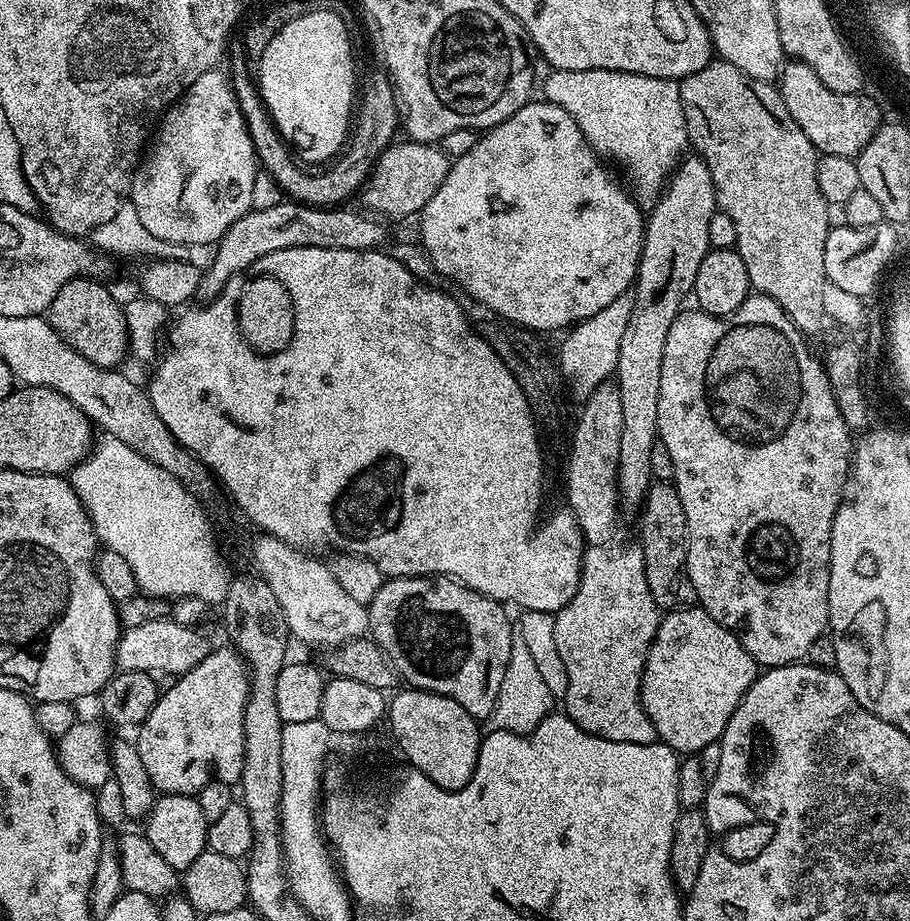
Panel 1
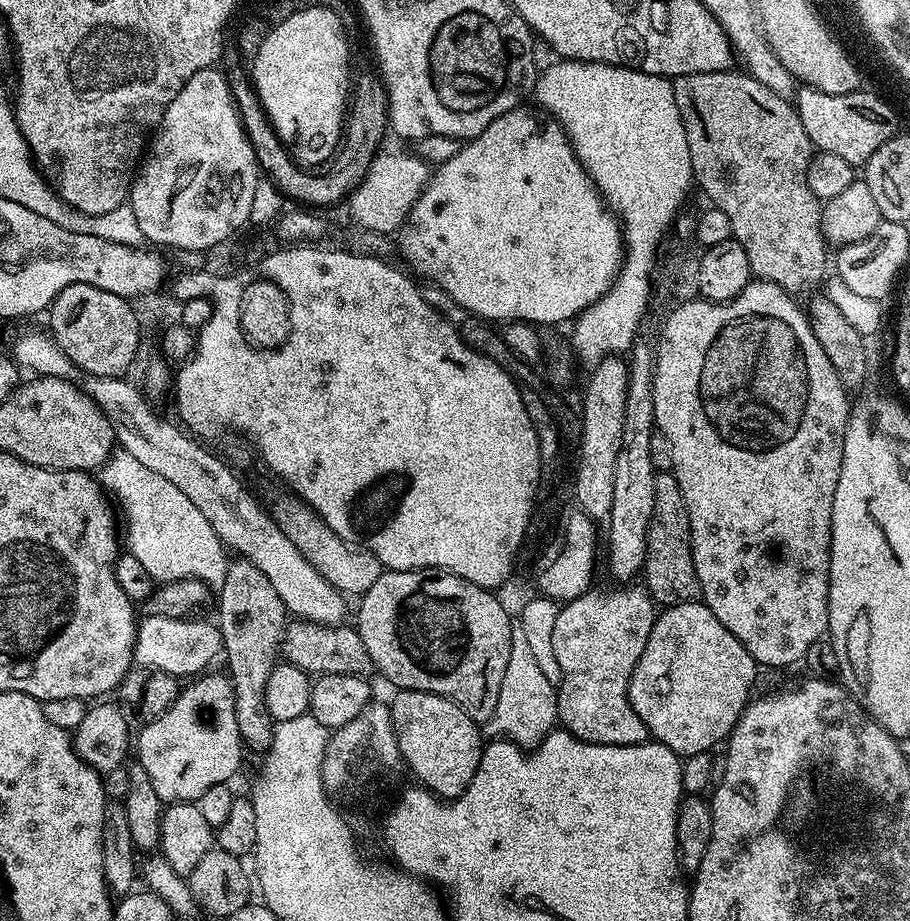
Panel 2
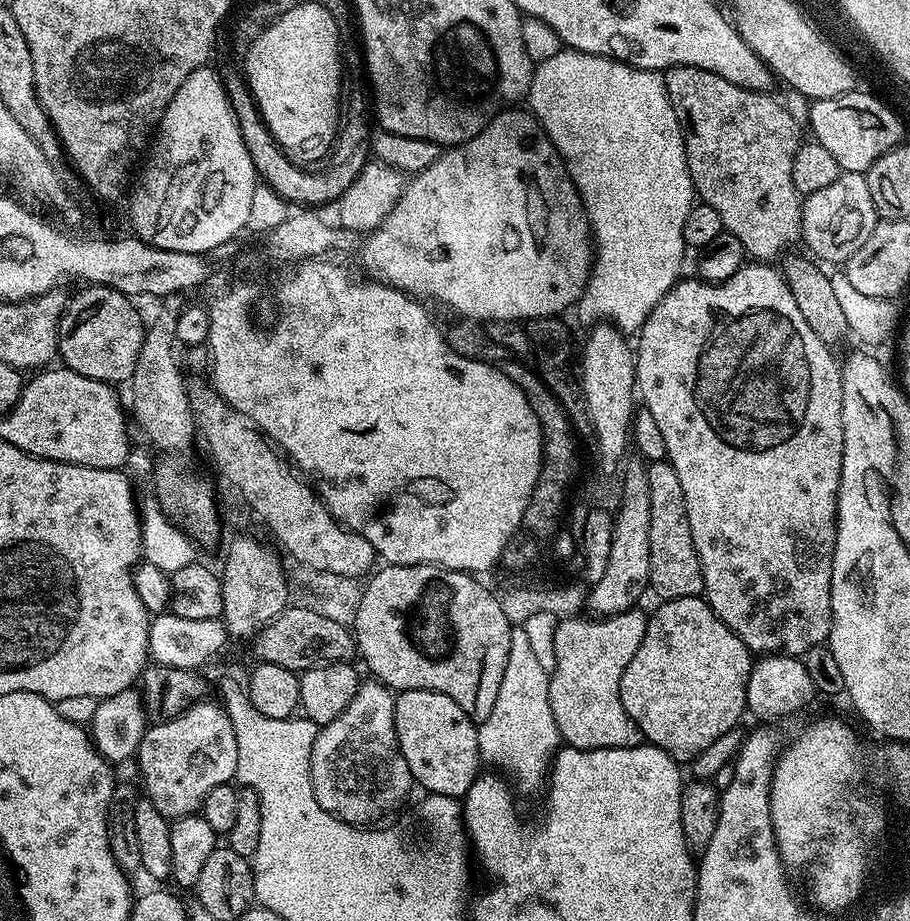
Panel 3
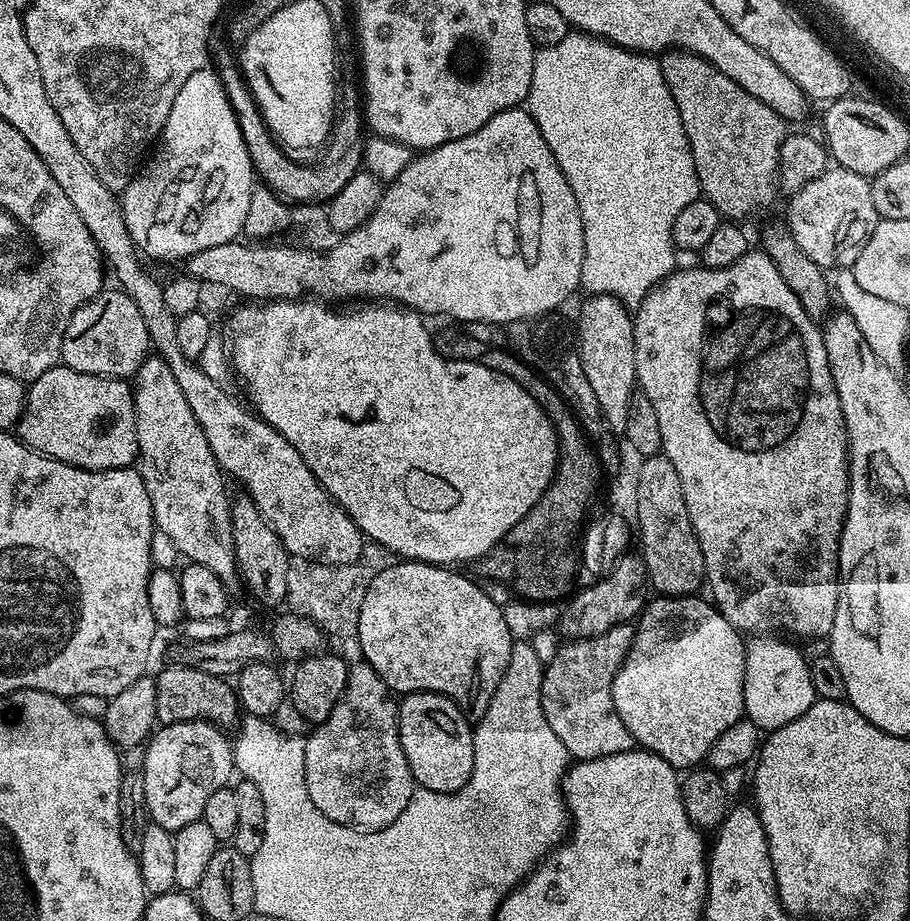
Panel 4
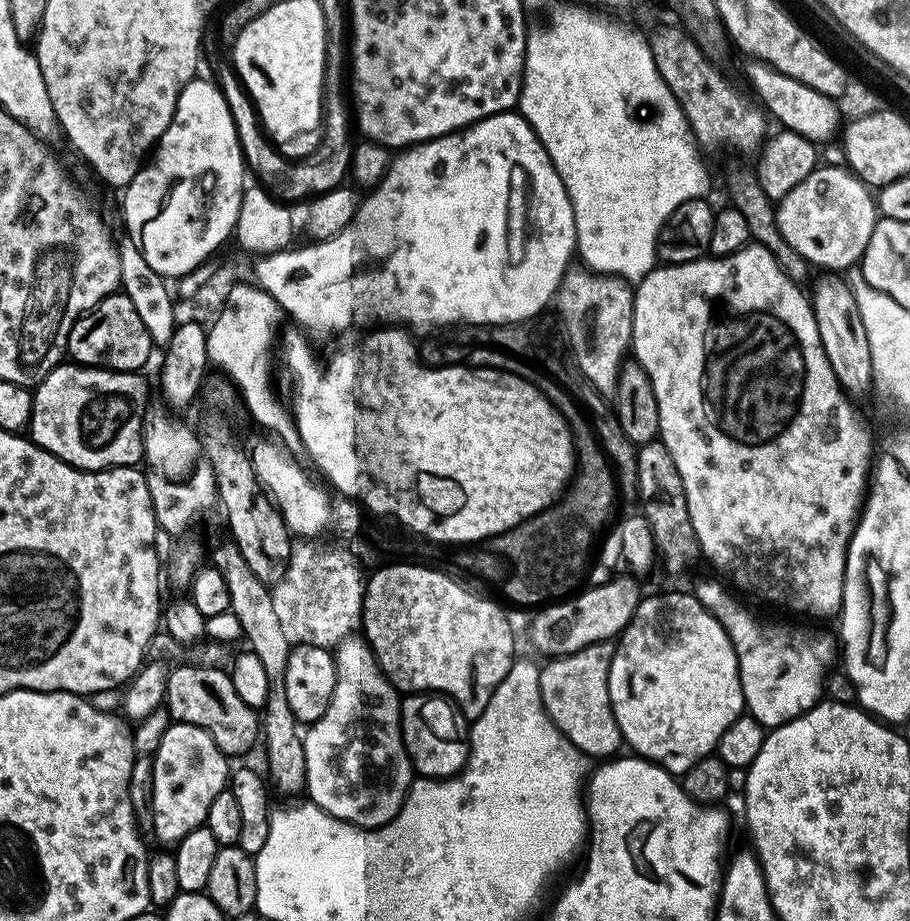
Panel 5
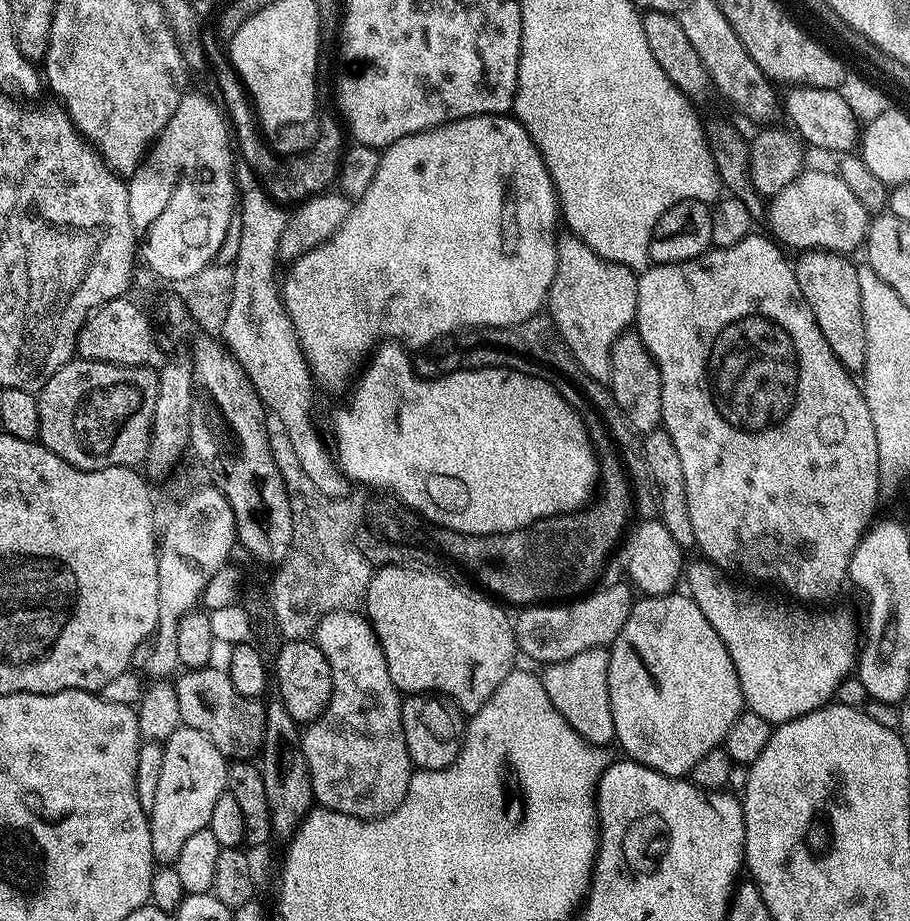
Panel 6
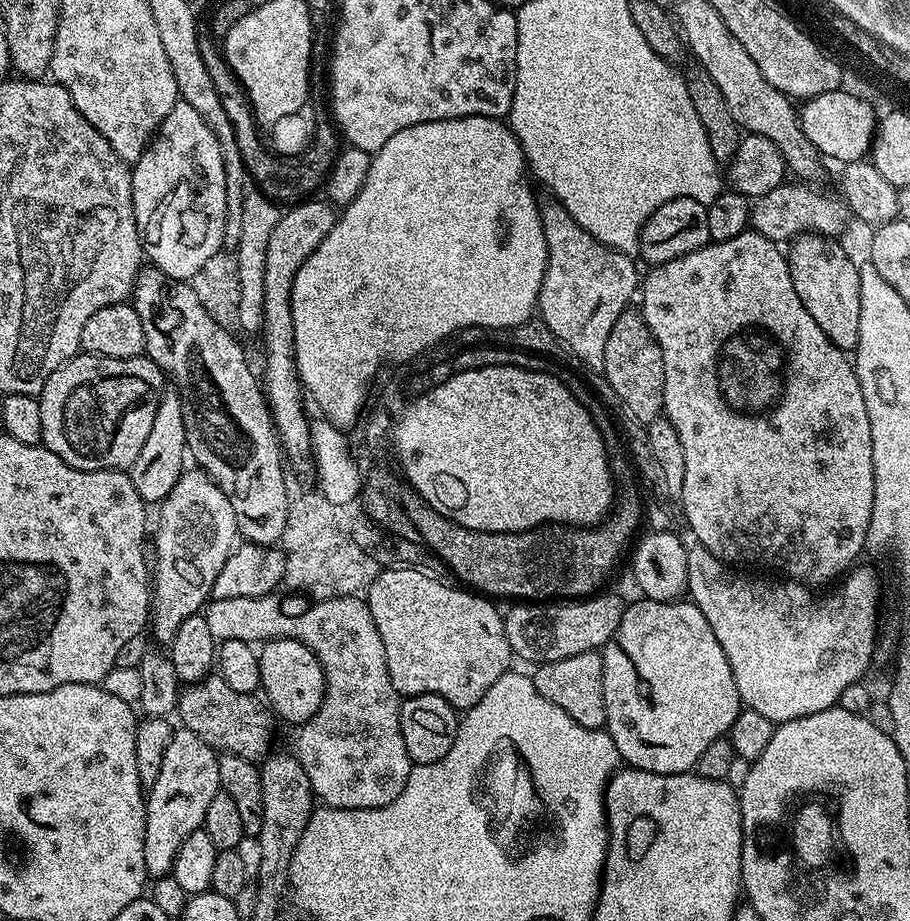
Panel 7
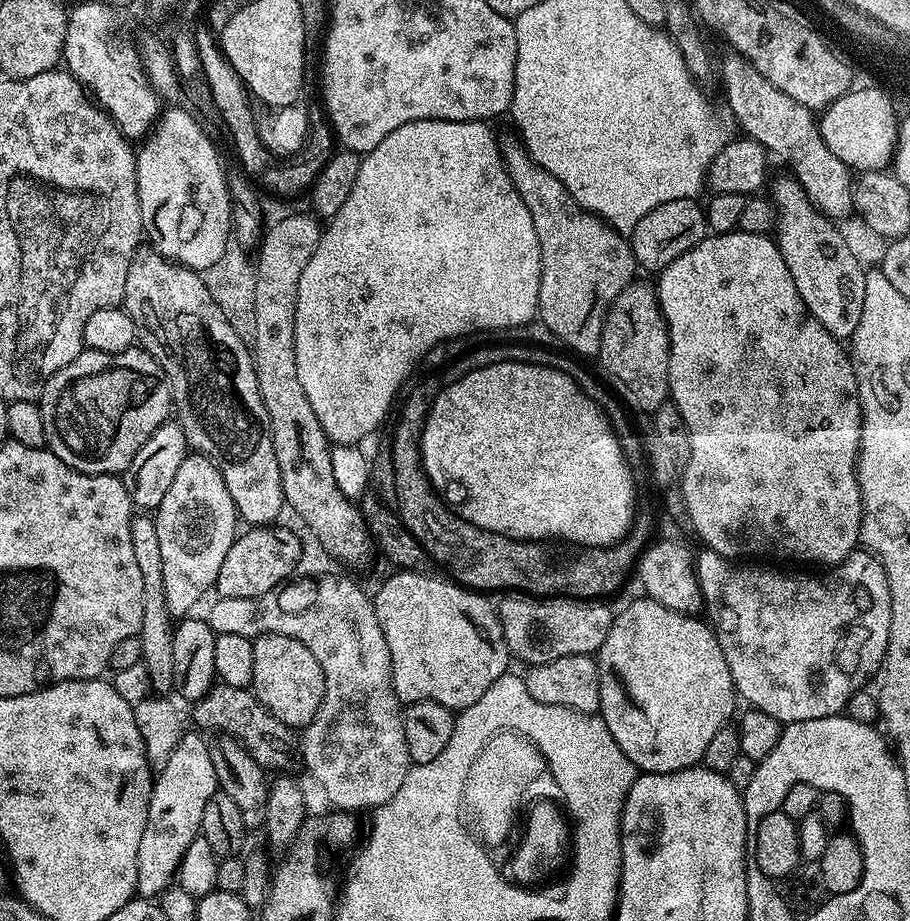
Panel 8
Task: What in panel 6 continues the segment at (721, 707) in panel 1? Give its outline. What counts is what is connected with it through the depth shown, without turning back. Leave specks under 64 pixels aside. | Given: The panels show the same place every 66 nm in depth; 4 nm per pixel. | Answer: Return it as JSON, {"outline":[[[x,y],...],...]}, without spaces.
{"outline":[[[676,595],[644,596],[633,603],[626,626],[618,630],[608,648],[608,689],[615,743],[620,744],[624,751],[621,753],[664,776],[684,778],[702,757],[710,754],[710,750],[723,745],[730,726],[734,726],[746,705],[734,662],[722,638],[718,638],[714,626],[706,622],[706,614],[698,610],[691,596]]]}

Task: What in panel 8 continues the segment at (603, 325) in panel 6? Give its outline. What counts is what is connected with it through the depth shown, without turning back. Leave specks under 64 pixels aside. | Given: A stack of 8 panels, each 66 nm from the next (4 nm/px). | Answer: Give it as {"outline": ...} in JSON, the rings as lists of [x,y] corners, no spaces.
{"outline":[[[519,139],[504,140],[502,144],[504,153],[504,165],[522,198],[526,202],[526,210],[530,210],[530,218],[534,218],[534,230],[538,234],[538,246],[540,247],[540,303],[538,305],[539,319],[550,330],[554,330],[557,341],[565,344],[577,357],[595,357],[600,350],[602,342],[602,326],[608,313],[608,307],[618,298],[618,294],[628,284],[633,283],[638,265],[632,253],[631,243],[621,233],[600,219],[585,212],[574,202],[574,198],[542,166],[538,166],[528,156],[528,151],[520,143]]]}

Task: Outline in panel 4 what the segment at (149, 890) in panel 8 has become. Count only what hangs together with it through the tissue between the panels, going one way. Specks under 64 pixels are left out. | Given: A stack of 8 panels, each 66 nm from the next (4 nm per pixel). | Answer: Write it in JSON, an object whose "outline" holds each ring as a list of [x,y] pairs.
{"outline":[[[183,720],[180,724],[166,724],[153,731],[143,749],[142,765],[147,819],[151,823],[175,834],[182,826],[204,819],[210,794],[225,787],[234,776],[233,741],[224,736],[227,735],[221,729],[206,720]]]}

